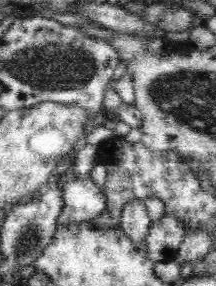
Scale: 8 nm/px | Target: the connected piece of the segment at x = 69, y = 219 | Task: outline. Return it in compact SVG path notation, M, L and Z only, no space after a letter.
M70 177L62 189L62 214L58 227L68 224L86 223L98 217L107 205L106 195L92 178Z

